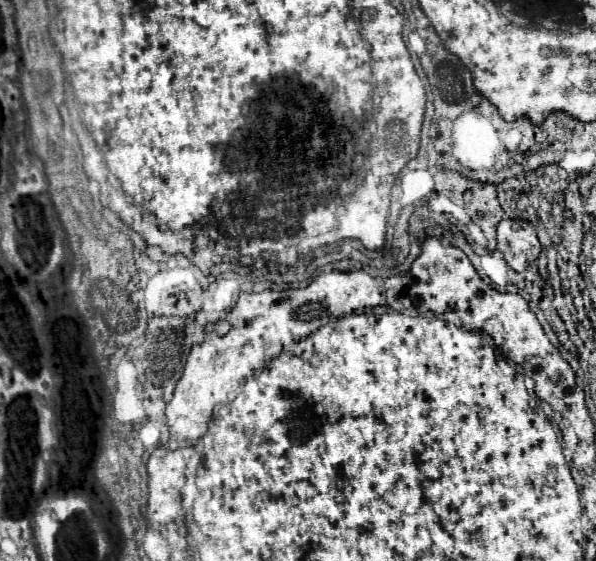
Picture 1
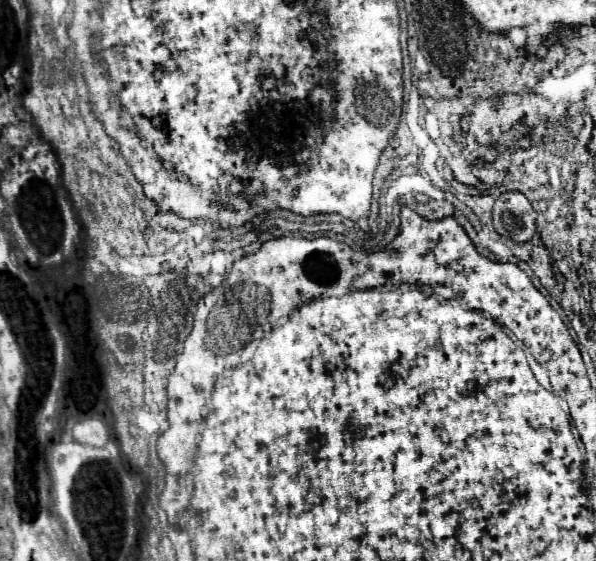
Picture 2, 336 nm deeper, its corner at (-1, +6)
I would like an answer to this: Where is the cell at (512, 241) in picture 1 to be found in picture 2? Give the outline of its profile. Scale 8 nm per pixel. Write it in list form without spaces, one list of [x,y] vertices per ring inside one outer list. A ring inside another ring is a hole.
[[[518,191],[502,193],[492,209],[494,229],[514,243],[526,243],[536,235],[536,211]]]

